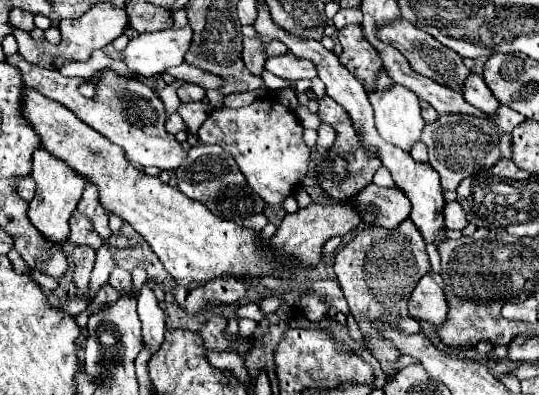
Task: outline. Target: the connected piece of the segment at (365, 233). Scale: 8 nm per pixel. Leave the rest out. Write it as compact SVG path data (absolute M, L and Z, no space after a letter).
M407 219L391 231L383 227L365 227L361 233L355 235L353 241L349 241L335 255L333 269L337 281L363 333L367 349L381 363L385 375L393 375L401 351L395 347L395 343L387 343L387 339L379 335L379 329L373 323L387 321L399 327L403 333L419 333L421 323L407 313L407 299L411 297L411 291L415 289L419 279L429 271L429 267L431 265L425 251L425 239L417 231L415 223L411 223L411 219Z

